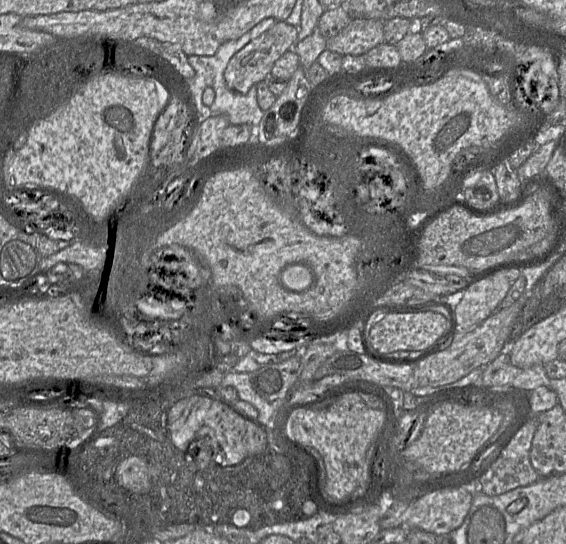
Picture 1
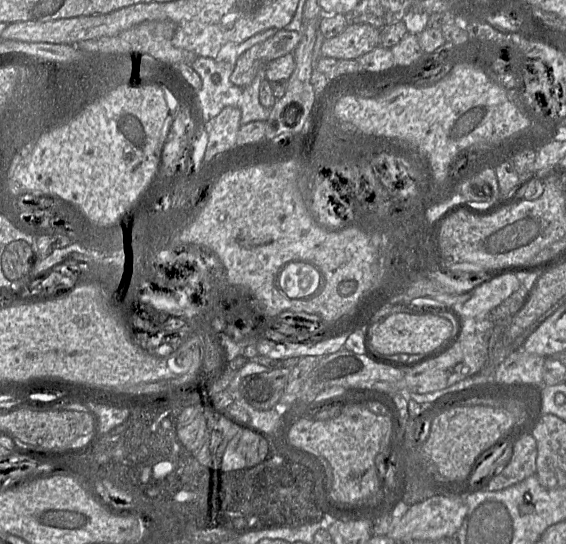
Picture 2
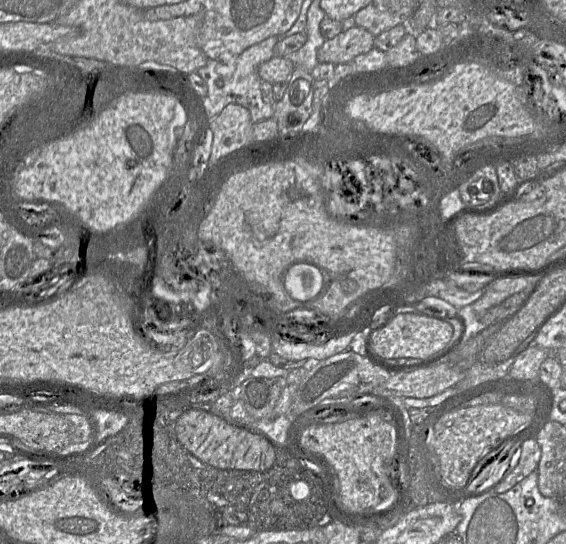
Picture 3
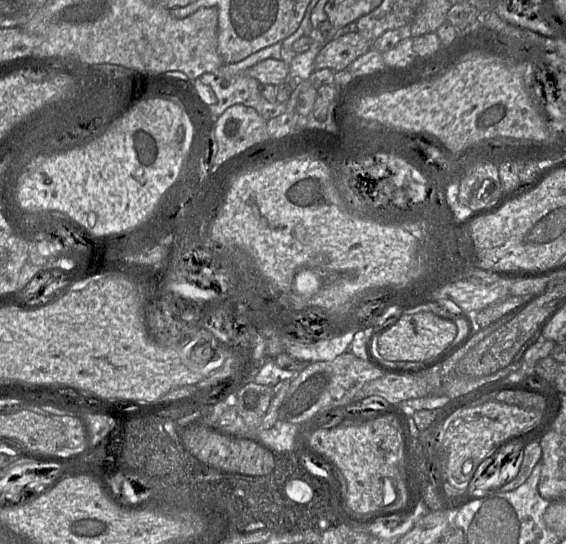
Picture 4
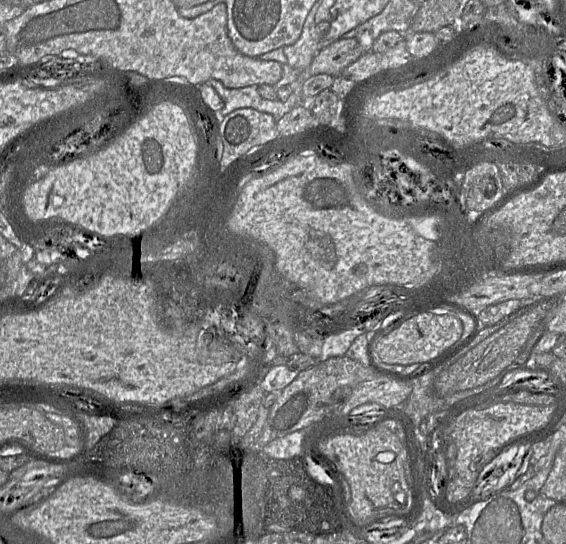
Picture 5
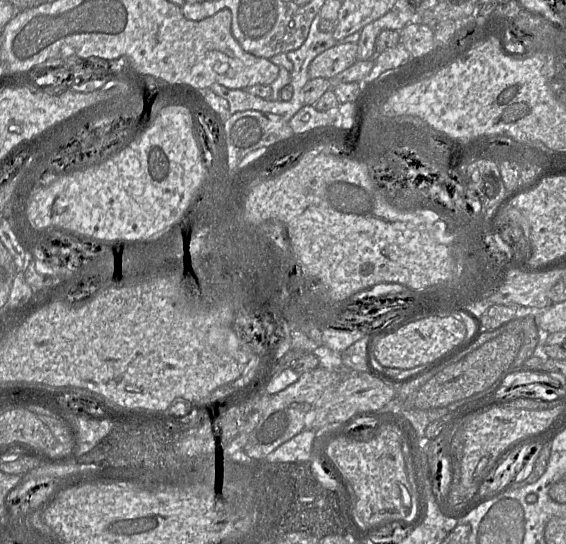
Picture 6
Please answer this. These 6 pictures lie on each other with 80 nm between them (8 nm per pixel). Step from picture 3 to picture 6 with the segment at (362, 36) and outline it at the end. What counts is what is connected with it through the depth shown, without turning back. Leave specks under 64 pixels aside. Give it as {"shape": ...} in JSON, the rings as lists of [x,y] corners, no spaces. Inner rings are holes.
{"shape":[[[337,43],[316,56],[309,65],[309,79],[331,79],[357,61],[357,43]]]}

